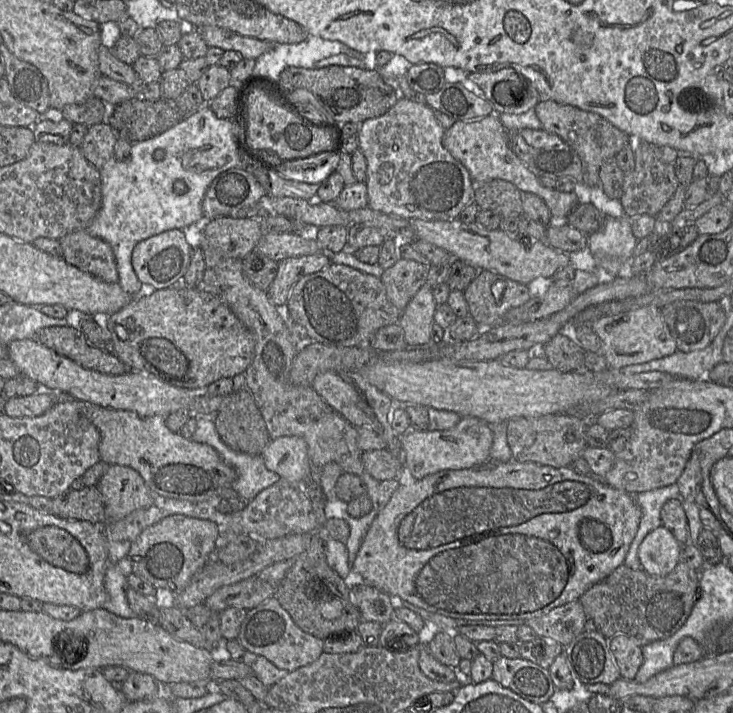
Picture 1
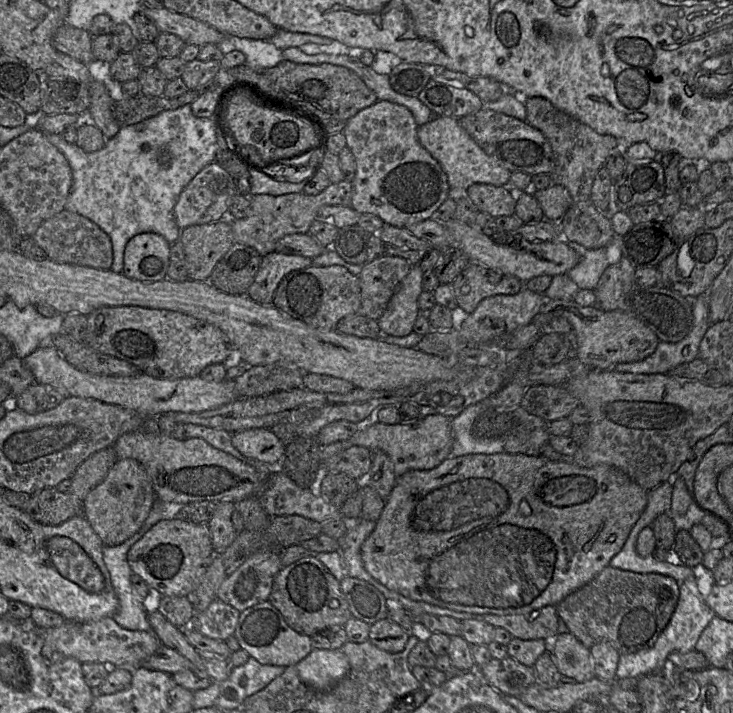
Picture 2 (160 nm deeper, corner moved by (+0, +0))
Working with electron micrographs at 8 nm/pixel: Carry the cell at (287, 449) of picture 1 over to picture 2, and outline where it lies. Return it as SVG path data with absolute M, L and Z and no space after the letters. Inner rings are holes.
M254 428L233 433L232 444L247 459L277 467L284 456L286 443L270 429Z

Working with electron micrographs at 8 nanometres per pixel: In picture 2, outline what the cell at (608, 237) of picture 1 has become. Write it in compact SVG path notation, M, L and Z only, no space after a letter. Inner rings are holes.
M606 248L590 249L581 255L578 264L566 274L580 289L594 290L609 265Z

